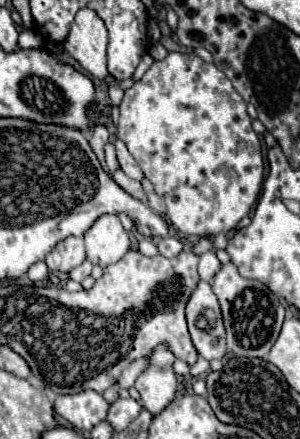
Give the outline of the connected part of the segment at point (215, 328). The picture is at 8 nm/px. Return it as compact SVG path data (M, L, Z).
M200 280L186 304L186 322L188 332L198 354L206 360L226 356L224 324L218 306L218 298L212 292L210 284Z

